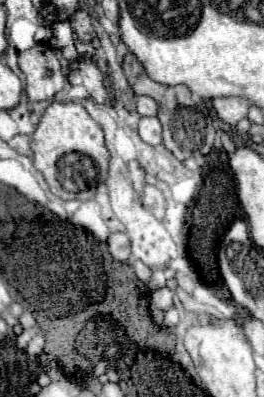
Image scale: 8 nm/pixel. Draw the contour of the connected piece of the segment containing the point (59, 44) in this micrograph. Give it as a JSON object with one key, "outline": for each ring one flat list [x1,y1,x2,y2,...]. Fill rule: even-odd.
{"outline":[[63,20,63,22,55,24,53,30,51,30,51,34,53,36,51,36,49,44,53,48,61,50,67,60,75,60,77,52,75,52,75,44,73,44,73,30,71,30,70,21]]}

